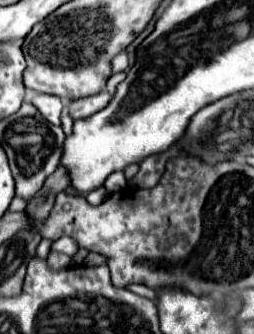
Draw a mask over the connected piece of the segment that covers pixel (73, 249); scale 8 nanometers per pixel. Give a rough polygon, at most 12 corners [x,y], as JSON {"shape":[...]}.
{"shape":[[62,236],[52,246],[58,252],[74,256],[80,248],[68,236]]}

